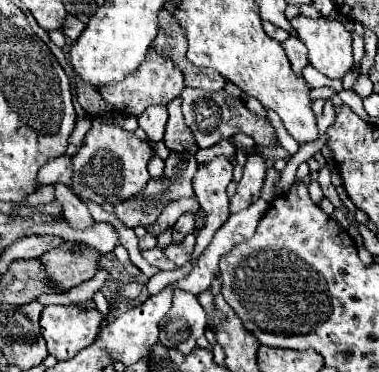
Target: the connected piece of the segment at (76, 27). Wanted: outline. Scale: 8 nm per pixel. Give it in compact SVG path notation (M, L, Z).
M66 16L66 22L64 22L64 26L62 26L62 32L64 32L66 38L70 38L70 40L74 42L74 40L78 40L78 36L82 34L82 30L84 30L84 24L82 24L78 18Z

